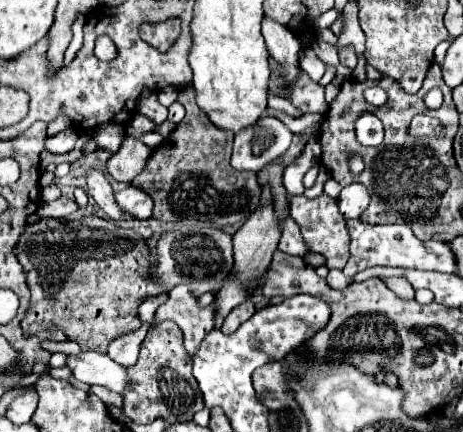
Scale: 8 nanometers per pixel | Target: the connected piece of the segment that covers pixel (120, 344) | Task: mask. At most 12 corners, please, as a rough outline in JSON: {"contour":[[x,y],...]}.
{"contour":[[143,323],[137,331],[115,339],[109,357],[131,367],[151,328]]}

